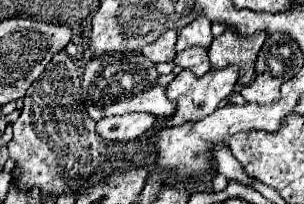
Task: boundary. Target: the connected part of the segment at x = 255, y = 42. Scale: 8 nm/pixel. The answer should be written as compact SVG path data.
M227 28L219 38L213 40L209 48L211 68L225 68L237 66L239 68L239 82L249 84L255 76L255 60L257 52L261 50L267 32L257 32L257 36L237 36L233 28Z

